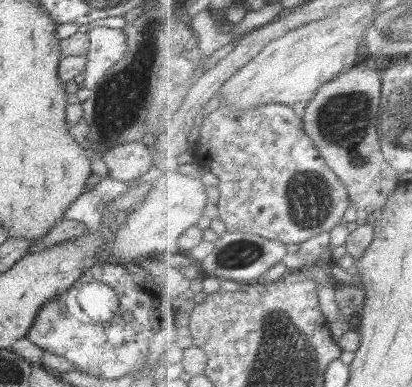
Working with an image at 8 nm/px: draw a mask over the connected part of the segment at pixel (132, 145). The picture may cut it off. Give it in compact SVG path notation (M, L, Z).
M129 141L107 149L103 154L109 177L118 181L132 181L145 175L153 167L150 149L144 143Z

